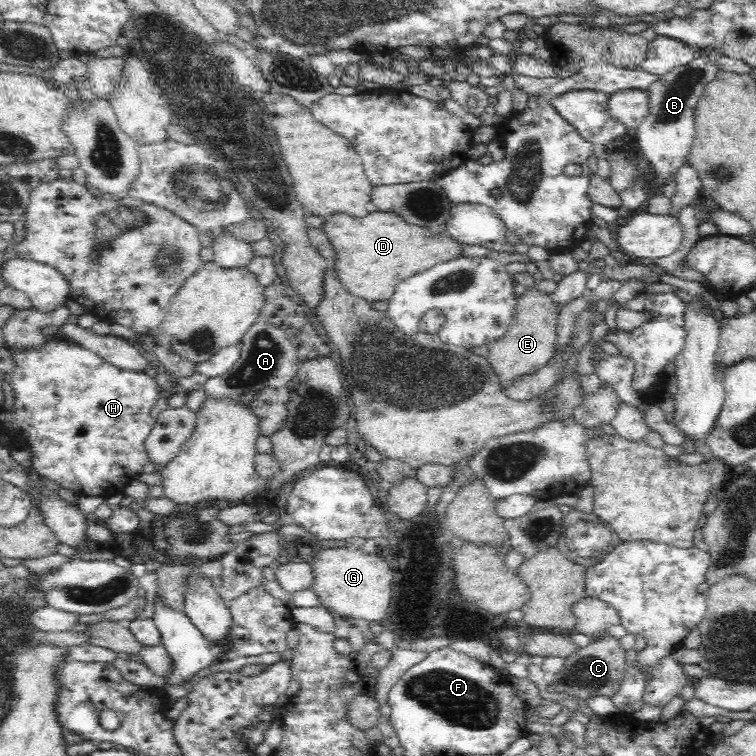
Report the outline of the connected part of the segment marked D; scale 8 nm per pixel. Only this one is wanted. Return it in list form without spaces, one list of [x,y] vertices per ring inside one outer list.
[[[370,209],[369,214],[353,218],[336,213],[321,225],[326,240],[332,244],[331,272],[354,298],[373,303],[388,300],[394,286],[403,278],[431,266],[460,258],[459,250],[448,233],[432,232],[404,224],[394,214]]]

